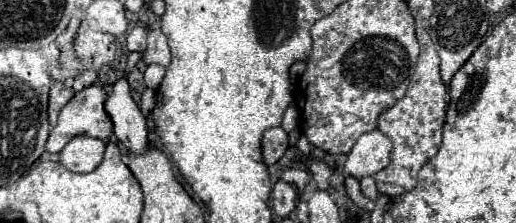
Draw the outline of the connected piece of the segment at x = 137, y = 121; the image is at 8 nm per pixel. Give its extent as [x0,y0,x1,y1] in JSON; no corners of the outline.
[104,52,148,154]

